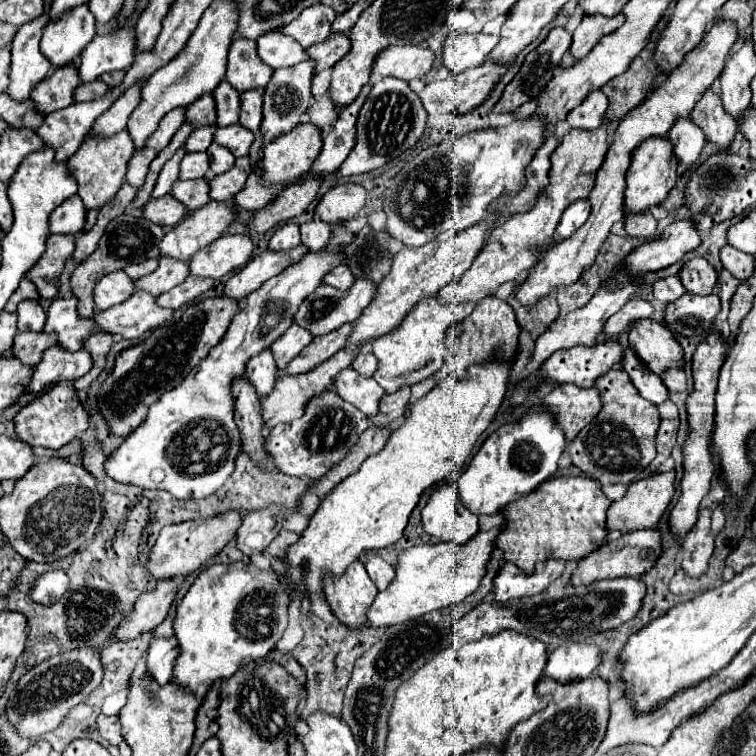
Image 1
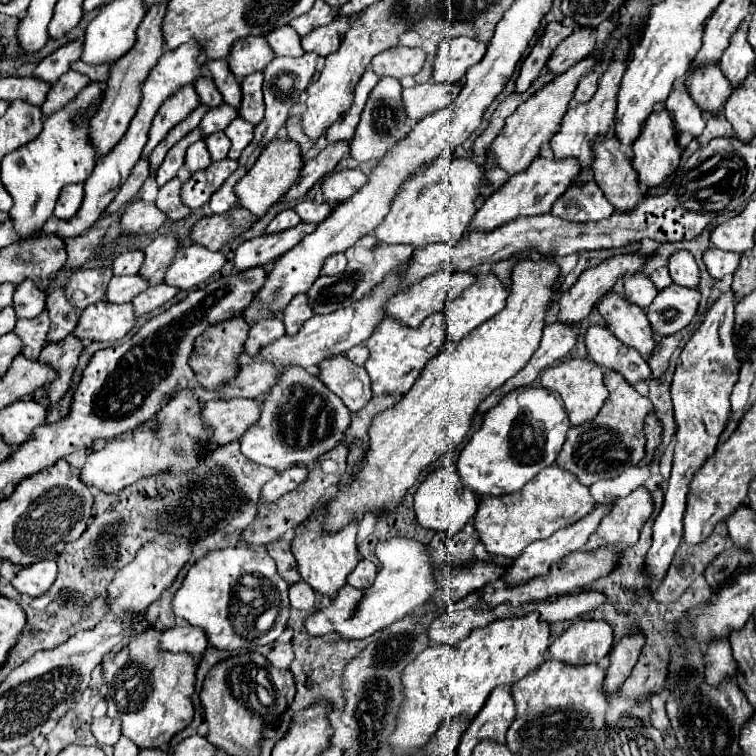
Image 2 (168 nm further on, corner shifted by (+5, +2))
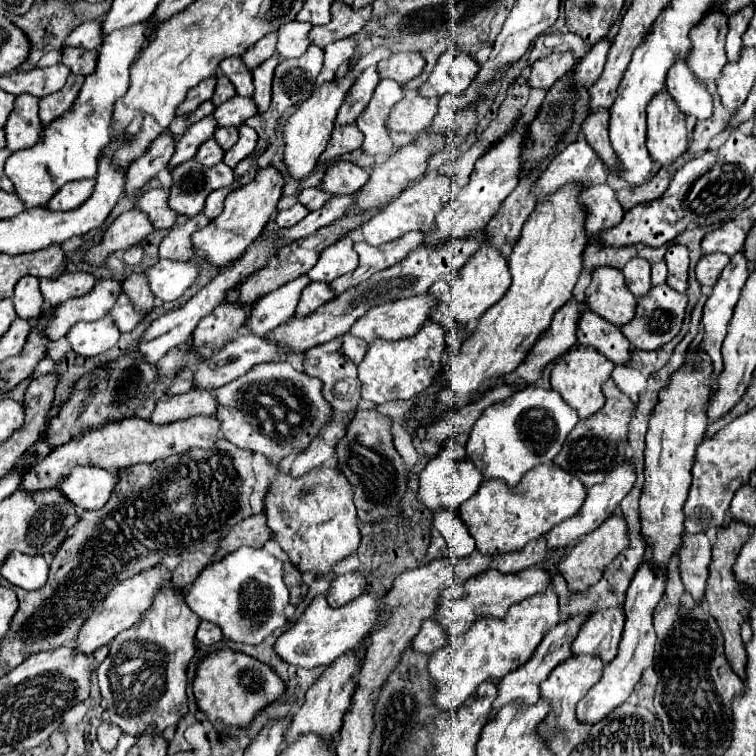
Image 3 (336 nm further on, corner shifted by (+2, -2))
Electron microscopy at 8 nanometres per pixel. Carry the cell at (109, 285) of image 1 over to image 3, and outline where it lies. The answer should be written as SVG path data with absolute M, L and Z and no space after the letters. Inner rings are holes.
M71 272L71 274L61 274L59 278L43 278L39 280L39 288L43 294L43 300L51 306L87 294L95 286L95 278L85 272Z

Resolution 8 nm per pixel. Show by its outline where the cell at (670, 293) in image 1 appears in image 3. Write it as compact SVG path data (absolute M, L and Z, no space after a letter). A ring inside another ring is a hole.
M665 262L651 264L651 284L657 286L657 284L663 284L665 280L667 280L667 266L665 266Z

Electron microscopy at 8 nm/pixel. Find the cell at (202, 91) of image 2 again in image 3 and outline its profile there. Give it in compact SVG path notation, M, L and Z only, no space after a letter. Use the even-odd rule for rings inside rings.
M219 76L219 84L215 86L215 92L213 92L213 98L211 98L211 102L215 104L215 106L219 106L219 104L223 104L225 100L229 100L231 96L235 96L235 86L229 82L229 78L227 76Z

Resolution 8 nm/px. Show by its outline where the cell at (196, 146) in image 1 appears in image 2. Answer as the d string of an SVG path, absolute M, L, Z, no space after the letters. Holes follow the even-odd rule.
M222 104L220 108L208 110L204 114L202 122L200 122L202 138L206 138L210 134L216 134L216 132L222 132L236 116L238 116L238 110L236 108L228 108L228 104Z

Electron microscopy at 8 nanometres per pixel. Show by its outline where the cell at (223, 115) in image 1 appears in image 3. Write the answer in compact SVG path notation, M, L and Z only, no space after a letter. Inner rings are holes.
M229 56L219 64L223 74L235 84L237 94L241 96L253 96L253 74L251 70L243 64L241 56Z

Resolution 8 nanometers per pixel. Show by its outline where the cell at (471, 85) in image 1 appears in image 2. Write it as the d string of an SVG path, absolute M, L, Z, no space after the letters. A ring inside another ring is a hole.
M426 82L426 84L416 84L412 88L406 88L402 92L402 100L408 112L408 118L412 120L422 120L424 116L448 108L460 94L462 90L460 84L438 84L438 82Z

